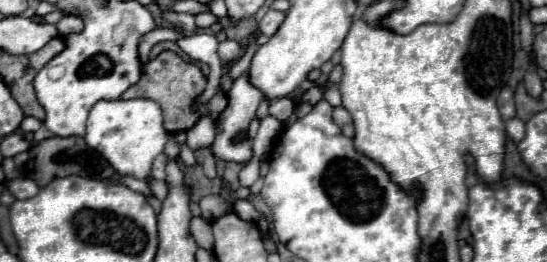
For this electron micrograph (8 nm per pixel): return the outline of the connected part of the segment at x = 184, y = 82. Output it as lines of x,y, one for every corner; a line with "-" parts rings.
163,51
159,53
155,59
151,59
147,65
143,65
143,71
141,71
141,79
129,87
121,97
123,99
135,99
135,97
147,97
147,99
153,99
161,105
163,109
163,117
165,117
165,129
169,133
179,133
179,131
187,131
191,129
199,115
203,113
213,113
213,117
219,117
219,113
225,109
227,105
227,99
223,93
217,93
203,109
197,109
197,111
191,111
191,103
193,103
193,97
197,97
203,89
205,89
205,75
201,73
201,69
195,65
195,63
189,63
189,61
183,61
177,53
173,51

